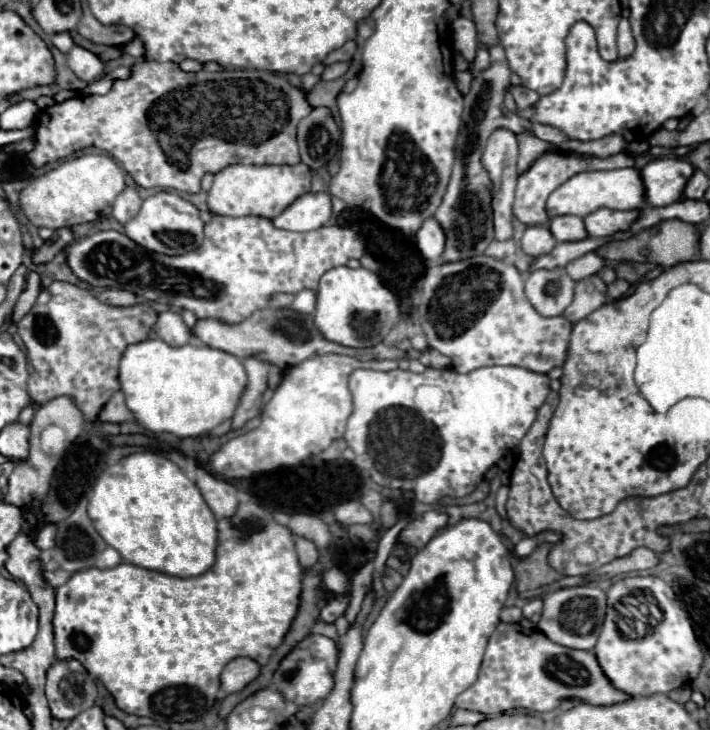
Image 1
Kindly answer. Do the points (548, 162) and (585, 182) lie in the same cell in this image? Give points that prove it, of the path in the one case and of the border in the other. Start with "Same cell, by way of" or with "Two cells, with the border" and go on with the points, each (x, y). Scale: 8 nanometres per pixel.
Two cells, with the border (550, 220), (545, 209), (549, 195), (557, 187), (560, 187), (565, 181), (573, 177), (573, 175), (587, 171), (635, 167)

